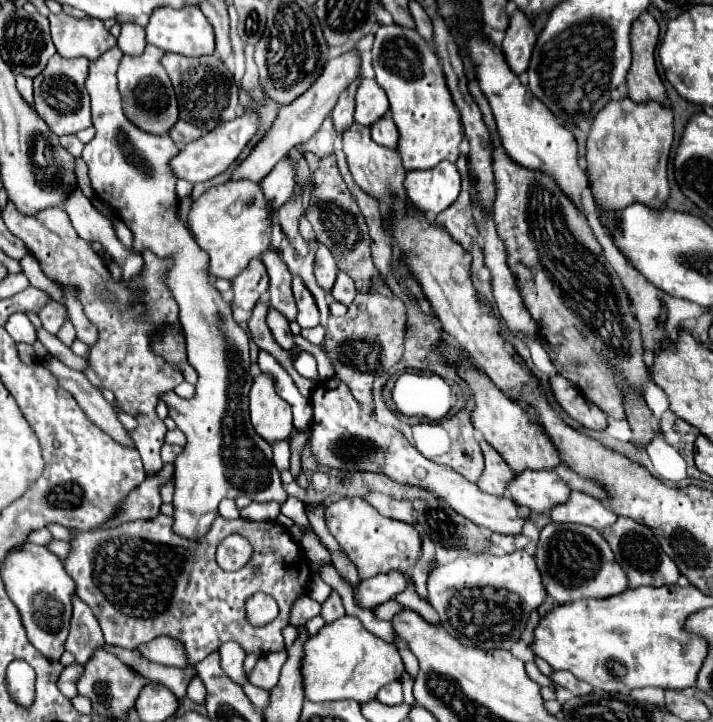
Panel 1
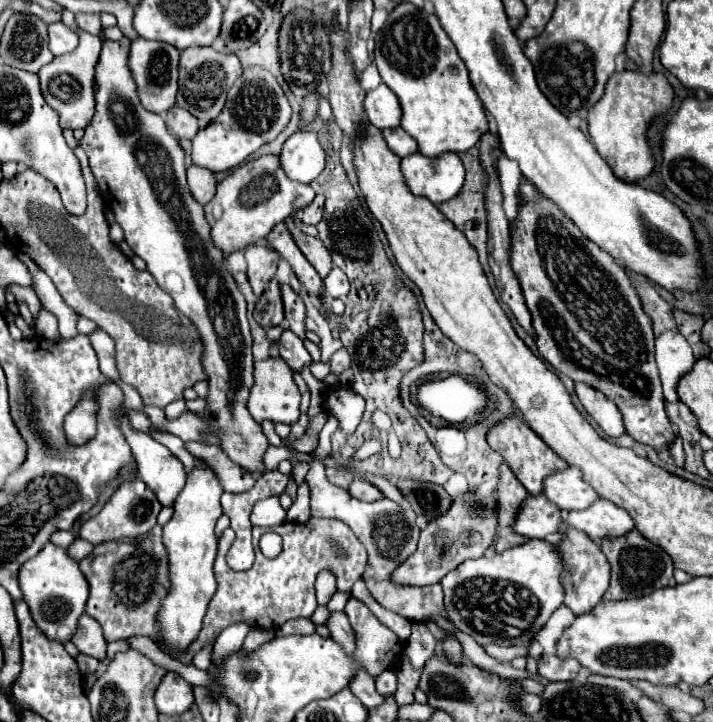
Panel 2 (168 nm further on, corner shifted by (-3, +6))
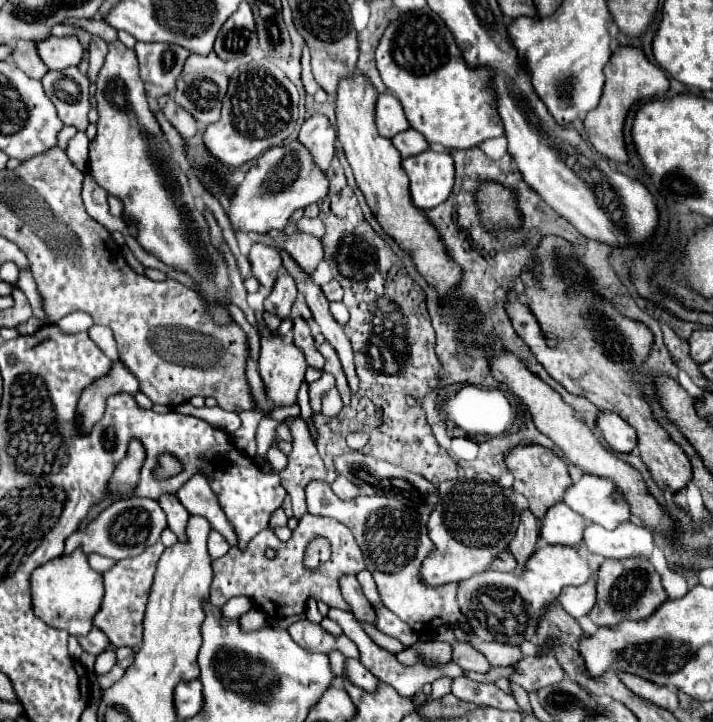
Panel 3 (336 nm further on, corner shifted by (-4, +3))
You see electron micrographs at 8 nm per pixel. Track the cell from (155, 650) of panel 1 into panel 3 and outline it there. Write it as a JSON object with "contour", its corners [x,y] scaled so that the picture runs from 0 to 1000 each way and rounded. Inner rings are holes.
{"contour":[[[144,903],[136,909],[136,917],[133,917],[133,931],[136,934],[150,934],[158,922],[161,922],[161,903]]]}

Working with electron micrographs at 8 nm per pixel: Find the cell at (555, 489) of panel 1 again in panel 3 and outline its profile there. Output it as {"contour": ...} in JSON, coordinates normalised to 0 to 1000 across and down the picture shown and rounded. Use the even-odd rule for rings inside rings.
{"contour":[[[818,659],[795,676],[792,698],[826,723],[843,726],[851,734],[863,734],[885,715],[882,698],[868,676],[857,665],[840,659]]]}

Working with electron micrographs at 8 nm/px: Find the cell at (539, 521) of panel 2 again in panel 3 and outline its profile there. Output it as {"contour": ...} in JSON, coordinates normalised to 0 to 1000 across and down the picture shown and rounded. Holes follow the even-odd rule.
{"contour":[[[781,698],[770,704],[762,729],[759,729],[759,745],[770,753],[792,753],[806,756],[818,748],[818,734],[826,729],[826,723],[804,709],[801,704],[792,704],[792,698]]]}

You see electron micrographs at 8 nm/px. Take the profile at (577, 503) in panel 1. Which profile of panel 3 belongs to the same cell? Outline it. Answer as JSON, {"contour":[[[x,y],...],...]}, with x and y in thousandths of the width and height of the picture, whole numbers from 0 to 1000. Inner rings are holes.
{"contour":[[[840,726],[820,731],[820,753],[826,765],[877,776],[877,773],[913,773],[916,765],[916,740],[891,726],[871,726],[871,731],[849,734]]]}

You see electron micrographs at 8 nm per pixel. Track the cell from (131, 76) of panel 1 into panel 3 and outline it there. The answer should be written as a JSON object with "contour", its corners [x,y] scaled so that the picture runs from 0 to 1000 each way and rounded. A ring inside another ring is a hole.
{"contour":[[[192,58],[189,75],[195,80],[203,127],[209,139],[220,139],[229,130],[243,127],[243,116],[248,114],[248,105],[254,102],[254,94],[268,72],[248,61]]]}

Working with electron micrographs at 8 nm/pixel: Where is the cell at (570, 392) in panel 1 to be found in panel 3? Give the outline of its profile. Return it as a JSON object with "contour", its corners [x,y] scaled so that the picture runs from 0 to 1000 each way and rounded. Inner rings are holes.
{"contour":[[[843,571],[837,587],[840,587],[843,598],[846,598],[849,612],[863,626],[882,629],[893,618],[893,601],[891,601],[891,596],[877,582],[871,582],[865,573],[860,573],[860,571]]]}

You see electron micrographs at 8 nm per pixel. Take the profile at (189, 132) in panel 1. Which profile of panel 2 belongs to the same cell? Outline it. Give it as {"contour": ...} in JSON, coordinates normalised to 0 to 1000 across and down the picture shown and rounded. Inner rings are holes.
{"contour":[[[244,145],[244,151],[230,159],[230,165],[233,165],[233,173],[236,173],[238,184],[247,193],[269,193],[278,184],[275,162],[269,162],[269,157],[252,151],[250,145]]]}

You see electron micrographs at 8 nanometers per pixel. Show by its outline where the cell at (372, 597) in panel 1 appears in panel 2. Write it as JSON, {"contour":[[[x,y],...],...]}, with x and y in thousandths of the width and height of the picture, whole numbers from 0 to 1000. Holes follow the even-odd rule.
{"contour":[[[665,683],[656,688],[637,688],[634,705],[623,716],[603,722],[600,730],[589,738],[583,766],[578,766],[553,788],[550,807],[581,813],[606,810],[614,807],[628,791],[640,788],[640,783],[648,777],[676,771],[696,741],[696,719],[687,705],[693,705],[693,686],[687,686],[682,694],[670,691]]]}

